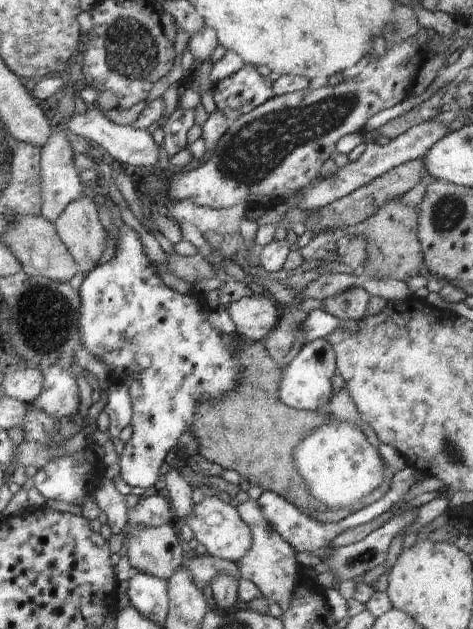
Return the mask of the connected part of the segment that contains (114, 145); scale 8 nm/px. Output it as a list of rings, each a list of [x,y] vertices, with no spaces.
[[[90,105],[90,112],[86,112],[86,114],[74,113],[67,128],[78,137],[96,141],[118,162],[119,166],[124,167],[132,164],[132,166],[138,166],[138,168],[148,168],[148,166],[158,164],[158,158],[160,158],[159,146],[156,145],[148,131],[135,129],[130,125],[117,125],[110,121],[96,105]]]

